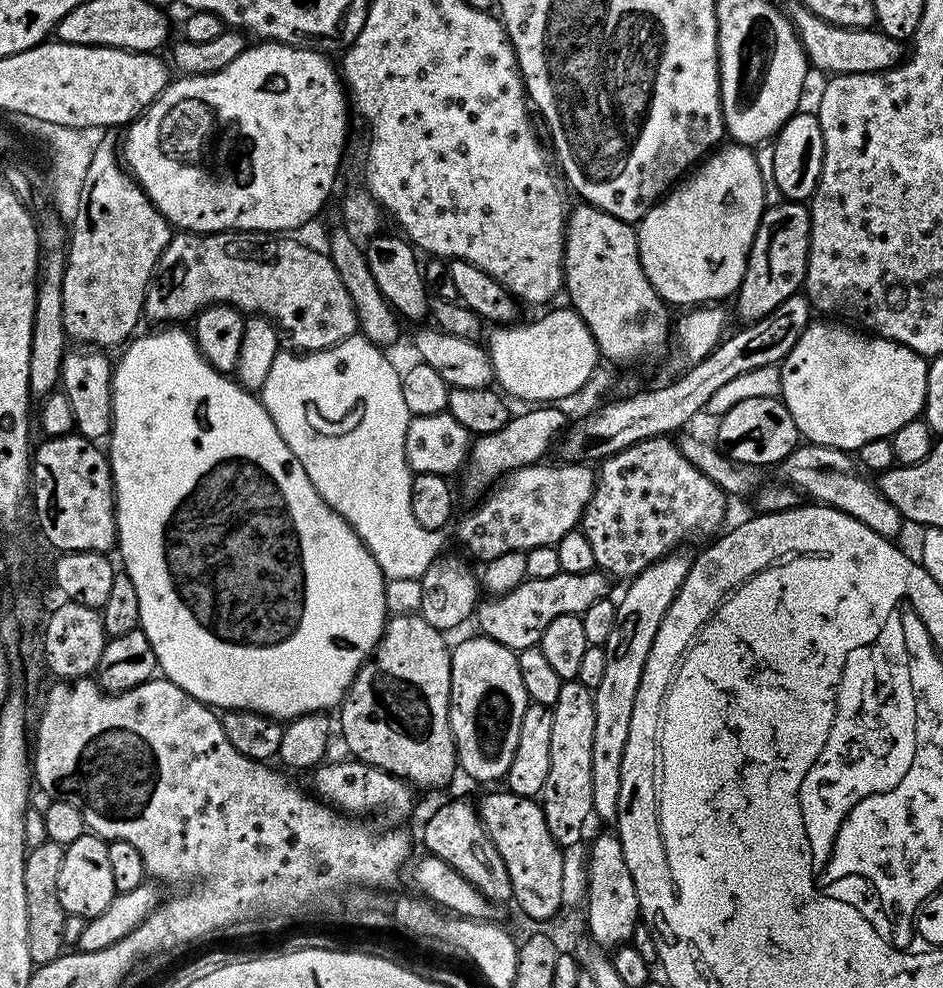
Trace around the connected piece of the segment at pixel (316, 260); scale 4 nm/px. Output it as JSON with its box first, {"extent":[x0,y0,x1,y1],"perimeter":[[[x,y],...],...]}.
{"extent":[143,230,357,353],"perimeter":[[[184,230],[173,235],[152,271],[144,299],[143,319],[153,320],[156,326],[168,326],[173,322],[184,322],[180,320],[191,321],[196,313],[212,304],[228,304],[242,314],[265,316],[271,320],[282,333],[283,339],[287,343],[289,340],[293,344],[291,347],[301,353],[332,348],[338,342],[357,335],[354,304],[346,286],[342,286],[342,278],[338,278],[338,270],[332,259],[323,251],[315,252],[302,241],[292,238],[288,234],[239,230],[207,234]]]}

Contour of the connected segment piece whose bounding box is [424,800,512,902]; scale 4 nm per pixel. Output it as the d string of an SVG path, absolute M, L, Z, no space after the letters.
M452 800L444 804L424 824L424 844L431 855L442 858L470 886L474 886L490 902L496 900L512 900L510 874L506 874L506 862L502 862L502 854L494 846L494 842L480 821L480 813L475 803L467 804L464 800Z

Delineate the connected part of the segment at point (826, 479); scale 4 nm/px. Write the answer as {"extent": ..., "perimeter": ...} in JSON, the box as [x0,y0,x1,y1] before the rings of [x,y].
{"extent":[778,443,902,538],"perimeter":[[[801,443],[778,465],[778,472],[780,472],[779,479],[783,483],[792,485],[803,495],[805,492],[806,495],[812,496],[808,498],[813,501],[853,516],[878,535],[896,538],[899,534],[902,517],[898,514],[898,510],[894,510],[894,506],[886,502],[879,487],[873,481],[871,484],[868,481],[871,479],[858,471],[853,457],[842,449],[821,444]]]}

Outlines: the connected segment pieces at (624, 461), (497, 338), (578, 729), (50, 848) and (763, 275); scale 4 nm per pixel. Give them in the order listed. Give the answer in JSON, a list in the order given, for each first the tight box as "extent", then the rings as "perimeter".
[{"extent":[582,436,730,582],"perimeter":[[[655,436],[599,461],[596,492],[584,511],[582,531],[586,534],[586,542],[594,546],[596,568],[612,578],[621,576],[621,581],[627,582],[642,574],[646,566],[679,549],[683,540],[696,535],[715,537],[725,527],[723,524],[728,516],[728,503],[730,500],[725,492],[710,482],[710,478],[698,470],[698,466],[686,459],[675,439]]]},{"extent":[486,306,600,404],"perimeter":[[[565,306],[552,310],[528,324],[522,323],[497,325],[491,329],[492,332],[488,336],[486,351],[491,358],[493,377],[497,385],[506,394],[539,404],[550,404],[568,394],[576,393],[600,362],[599,348],[585,320],[574,308]]]},{"extent":[538,679,594,850],"perimeter":[[[578,679],[566,680],[558,694],[558,702],[551,705],[553,724],[550,725],[550,771],[546,774],[546,786],[542,786],[538,803],[550,834],[561,849],[569,850],[584,836],[588,819],[593,819],[590,786],[590,754],[594,738],[593,689],[582,686]]]},{"extent":[26,840,68,965],"perimeter":[[[47,840],[42,846],[28,849],[26,858],[26,907],[28,920],[28,948],[33,965],[49,964],[63,956],[66,945],[62,938],[62,926],[66,926],[68,913],[62,910],[58,899],[58,873],[62,871],[65,845]]]},{"extent":[734,202,812,321],"perimeter":[[[783,202],[765,207],[748,251],[744,277],[734,293],[736,312],[741,321],[766,318],[770,310],[778,310],[786,298],[797,295],[803,289],[811,237],[812,214],[807,203]]]}]

